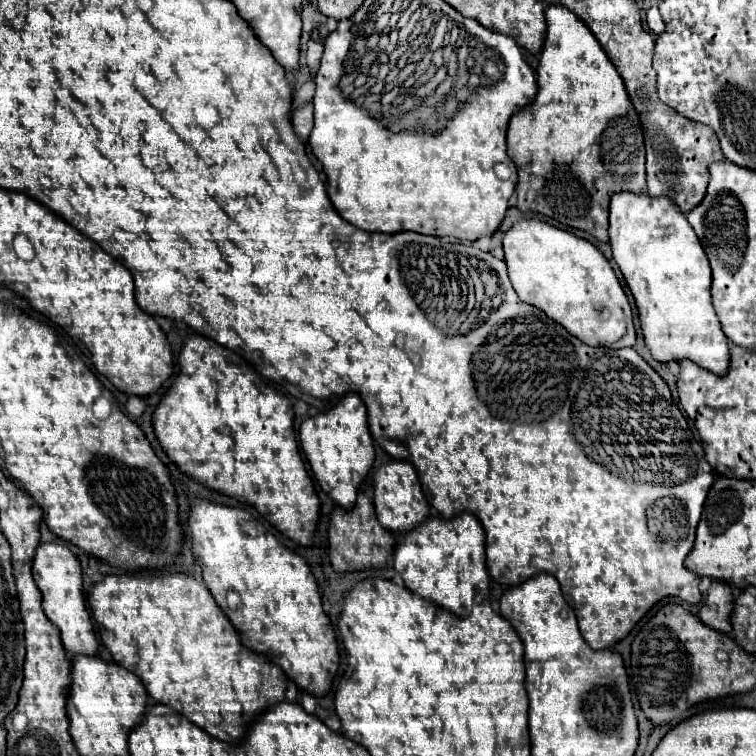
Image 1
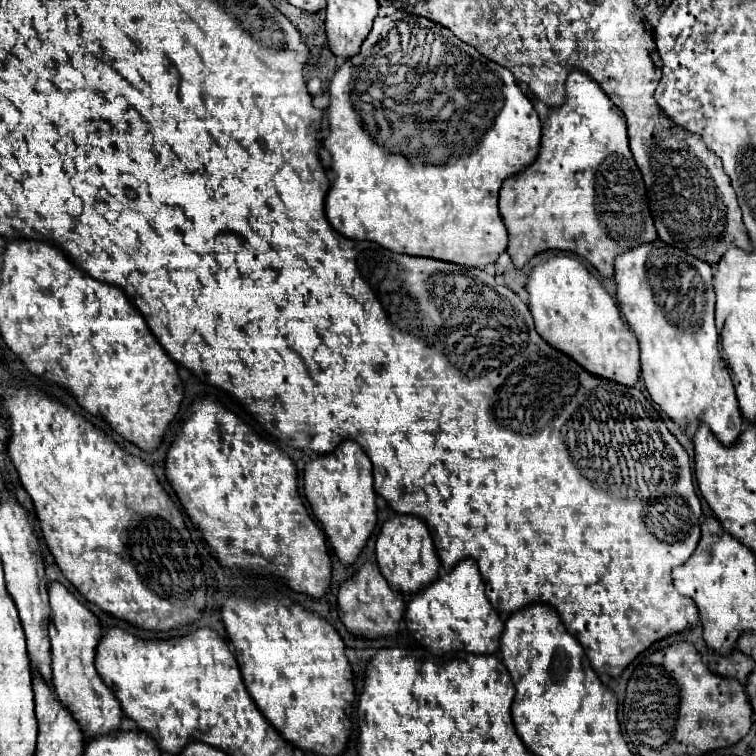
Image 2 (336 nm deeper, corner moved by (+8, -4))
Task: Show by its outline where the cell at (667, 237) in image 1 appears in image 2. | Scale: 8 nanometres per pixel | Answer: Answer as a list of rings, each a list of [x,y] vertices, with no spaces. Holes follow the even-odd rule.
[[[654,241],[622,253],[616,259],[614,281],[618,287],[616,297],[620,311],[640,341],[642,379],[650,399],[682,429],[692,427],[688,423],[704,423],[722,445],[732,445],[744,429],[744,419],[736,401],[728,367],[718,351],[718,331],[714,325],[716,297],[712,277],[712,267],[708,263],[688,255],[682,249]]]

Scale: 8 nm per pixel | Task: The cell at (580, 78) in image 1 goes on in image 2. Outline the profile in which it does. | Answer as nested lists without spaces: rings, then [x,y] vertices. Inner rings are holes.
[[[572,71],[568,75],[566,103],[560,109],[550,109],[550,117],[542,129],[538,161],[502,185],[500,217],[510,237],[508,255],[518,269],[522,269],[538,253],[572,251],[590,261],[602,277],[612,279],[614,259],[622,255],[622,251],[632,249],[634,245],[644,245],[644,241],[658,239],[646,199],[646,187],[628,149],[624,115],[586,73]]]

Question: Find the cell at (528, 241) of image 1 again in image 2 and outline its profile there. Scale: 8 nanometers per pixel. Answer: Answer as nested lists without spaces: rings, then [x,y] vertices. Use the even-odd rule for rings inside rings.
[[[552,255],[534,267],[526,289],[530,293],[530,311],[536,331],[548,345],[572,357],[594,377],[634,387],[640,377],[638,339],[624,323],[616,301],[578,259],[568,255]]]

